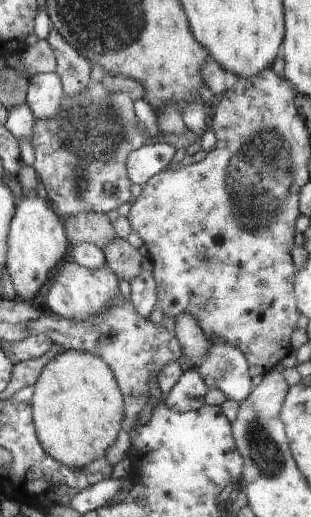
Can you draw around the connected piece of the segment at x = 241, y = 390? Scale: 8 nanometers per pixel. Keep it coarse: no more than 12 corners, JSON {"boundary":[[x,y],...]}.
{"boundary":[[211,344],[196,369],[208,388],[245,401],[253,391],[237,347]]}

